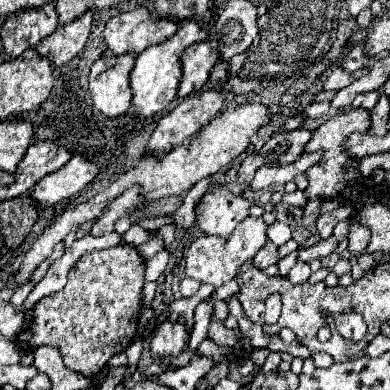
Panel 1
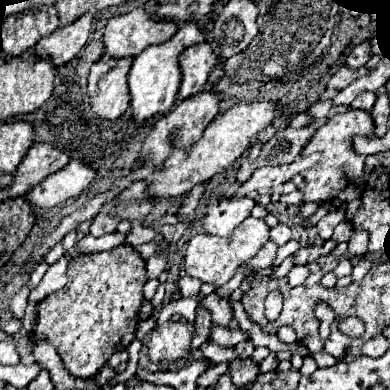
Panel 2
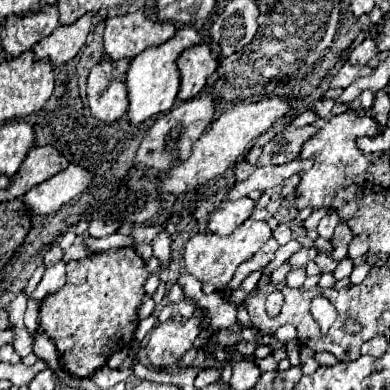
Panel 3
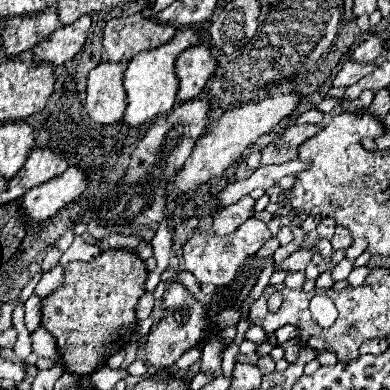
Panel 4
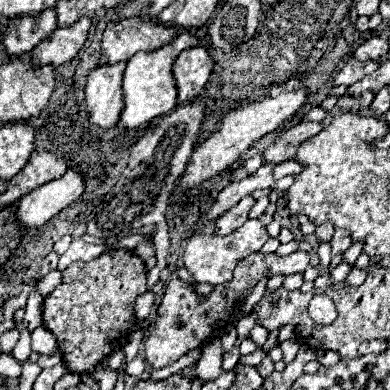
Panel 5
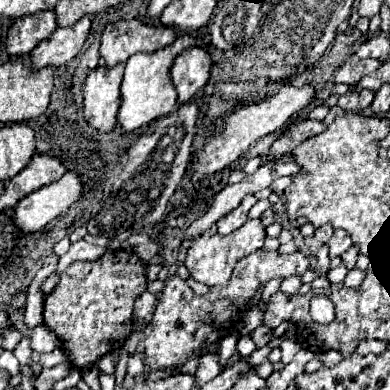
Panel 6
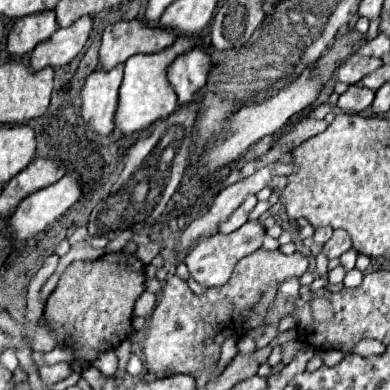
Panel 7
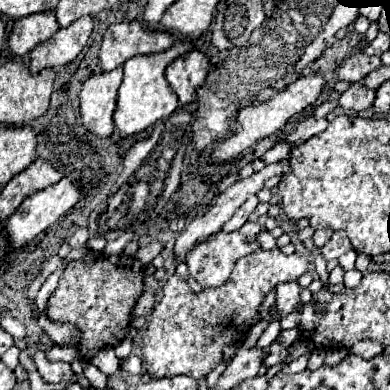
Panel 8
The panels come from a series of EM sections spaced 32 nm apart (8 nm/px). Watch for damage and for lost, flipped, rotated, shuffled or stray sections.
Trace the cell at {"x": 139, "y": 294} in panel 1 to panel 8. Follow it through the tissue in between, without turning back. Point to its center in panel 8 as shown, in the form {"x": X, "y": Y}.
{"x": 98, "y": 298}

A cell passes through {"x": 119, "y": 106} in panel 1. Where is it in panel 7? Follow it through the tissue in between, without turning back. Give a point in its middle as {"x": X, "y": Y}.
{"x": 99, "y": 96}

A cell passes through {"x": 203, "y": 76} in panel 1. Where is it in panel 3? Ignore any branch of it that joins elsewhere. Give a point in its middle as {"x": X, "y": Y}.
{"x": 195, "y": 65}

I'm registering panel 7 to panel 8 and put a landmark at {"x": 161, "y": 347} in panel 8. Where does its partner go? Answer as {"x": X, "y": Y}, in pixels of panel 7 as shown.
{"x": 161, "y": 347}

